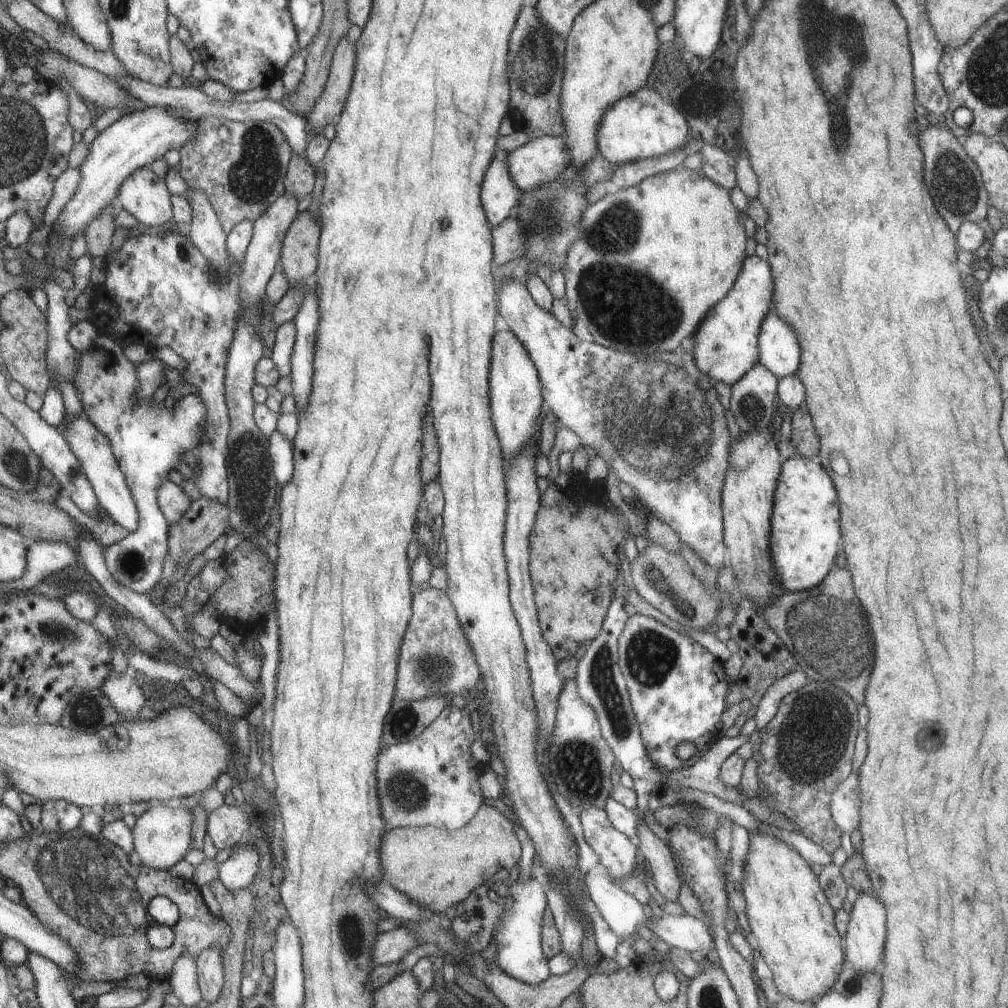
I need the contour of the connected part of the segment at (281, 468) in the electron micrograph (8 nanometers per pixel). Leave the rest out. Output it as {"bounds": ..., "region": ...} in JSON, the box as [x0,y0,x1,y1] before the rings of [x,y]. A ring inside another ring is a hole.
{"bounds":[268,429,292,485],"region":[[[277,429],[268,436],[269,442],[269,465],[272,468],[276,482],[281,485],[287,484],[292,477],[292,442],[285,439]]]}

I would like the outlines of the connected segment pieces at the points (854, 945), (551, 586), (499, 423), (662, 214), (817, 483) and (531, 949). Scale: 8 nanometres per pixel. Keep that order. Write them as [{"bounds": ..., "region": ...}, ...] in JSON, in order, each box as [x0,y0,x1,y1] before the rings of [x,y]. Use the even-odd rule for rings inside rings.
[{"bounds":[844,892,885,972],"region":[[[860,892],[848,913],[844,949],[850,966],[869,972],[877,964],[885,942],[885,908],[873,892]]]},{"bounds":[528,500,633,662],"region":[[[582,500],[575,501],[573,503],[579,508],[579,512],[577,514],[572,514],[566,507],[545,508],[539,506],[536,517],[534,518],[534,524],[530,530],[530,536],[528,537],[528,541],[530,542],[530,577],[532,580],[534,603],[536,606],[536,617],[541,636],[549,645],[556,662],[573,657],[573,654],[577,652],[577,647],[582,644],[582,642],[585,642],[586,640],[593,640],[597,634],[601,632],[602,622],[605,620],[606,610],[608,609],[607,604],[612,601],[611,594],[614,594],[613,590],[611,590],[611,584],[613,584],[613,580],[615,580],[615,576],[617,576],[617,566],[619,566],[619,558],[615,556],[615,550],[623,544],[625,537],[633,539],[633,536],[627,532],[627,520],[619,514],[617,508],[615,508],[615,512],[605,510],[599,502],[595,502],[595,504],[593,504],[590,500],[587,501],[587,504],[583,504]]]},{"bounds":[489,330,541,462],"region":[[[508,330],[494,332],[493,344],[490,346],[490,372],[489,372],[489,397],[490,414],[494,423],[494,430],[498,432],[499,444],[502,446],[503,454],[508,462],[525,446],[533,443],[538,446],[539,429],[536,422],[539,418],[541,408],[541,394],[539,394],[539,379],[537,378],[537,367],[533,366],[526,347],[522,342]]]},{"bounds":[562,168,745,356],"region":[[[675,168],[670,171],[657,173],[643,178],[624,189],[610,189],[599,200],[587,204],[583,209],[580,228],[583,236],[575,239],[567,249],[566,259],[562,264],[564,276],[564,295],[569,300],[569,306],[575,323],[581,323],[591,334],[593,343],[611,349],[617,353],[632,354],[634,356],[648,355],[651,353],[670,353],[675,351],[679,342],[696,330],[711,308],[718,304],[738,279],[741,272],[741,262],[745,261],[745,234],[739,222],[739,212],[731,204],[727,189],[716,185],[710,178],[702,174],[701,170]]]},{"bounds":[771,456,839,592],"region":[[[803,456],[783,462],[771,514],[771,564],[781,592],[810,590],[829,573],[839,542],[839,508],[825,468]]]},{"bounds":[491,876,549,986],"region":[[[530,876],[525,882],[515,881],[507,889],[513,896],[512,902],[503,903],[503,912],[494,925],[491,941],[496,955],[494,964],[501,971],[519,982],[535,986],[549,975],[547,959],[540,945],[541,919],[546,907],[544,884],[540,877]]]}]

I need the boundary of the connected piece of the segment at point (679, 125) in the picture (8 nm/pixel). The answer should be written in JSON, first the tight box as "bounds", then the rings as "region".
{"bounds":[596,87,688,166],"region":[[[641,87],[633,94],[622,96],[603,113],[596,134],[597,152],[616,166],[637,162],[638,160],[656,157],[681,148],[685,144],[688,132],[685,118],[677,112],[677,108],[673,104],[663,102],[663,98],[659,96],[655,89]]]}

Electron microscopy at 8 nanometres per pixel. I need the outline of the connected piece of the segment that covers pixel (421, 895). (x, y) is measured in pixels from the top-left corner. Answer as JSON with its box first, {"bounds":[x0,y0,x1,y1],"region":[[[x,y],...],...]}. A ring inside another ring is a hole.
{"bounds":[379,806,520,916],"region":[[[480,806],[474,817],[459,830],[448,831],[431,825],[388,830],[379,850],[383,882],[442,916],[447,907],[462,901],[499,868],[507,872],[520,860],[517,834],[513,834],[513,826],[497,812],[497,807]]]}

